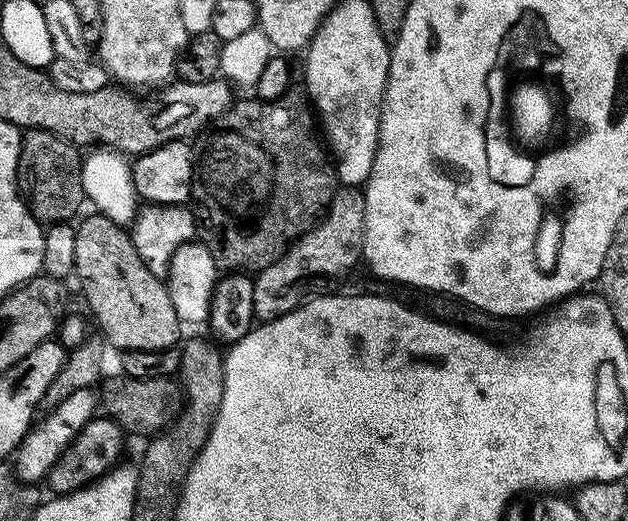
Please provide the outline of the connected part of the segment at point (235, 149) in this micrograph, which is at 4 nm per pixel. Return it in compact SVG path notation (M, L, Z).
M289 90L288 94L274 101L266 101L265 99L255 97L244 97L241 103L240 100L233 102L232 106L228 108L228 111L222 113L216 119L216 122L207 128L206 134L203 136L203 139L205 138L204 144L198 147L198 162L194 176L194 199L195 202L198 201L204 206L204 215L208 218L208 228L205 231L203 228L202 231L202 242L208 248L208 252L214 257L217 268L221 272L259 273L262 269L266 269L266 265L274 265L274 261L278 261L278 257L285 255L289 247L301 235L305 235L307 231L312 230L324 218L325 213L328 211L328 206L332 204L332 198L338 186L336 173L333 164L330 162L329 152L326 150L325 144L318 134L318 123L314 118L313 108L310 106L305 92L303 90L300 90L301 92L296 90Z

